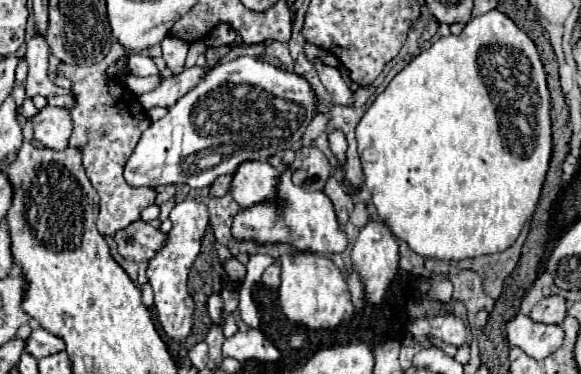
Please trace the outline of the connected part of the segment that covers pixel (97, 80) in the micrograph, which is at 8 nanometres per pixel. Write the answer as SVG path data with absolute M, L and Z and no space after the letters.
M114 43L110 53L104 61L90 65L90 67L78 67L78 65L66 65L60 63L58 73L68 77L72 81L72 91L76 99L76 107L70 111L74 133L70 137L72 147L82 147L82 167L94 185L94 189L100 195L100 215L96 221L96 227L102 235L114 235L116 231L128 227L130 223L140 219L140 211L150 207L156 199L156 191L148 187L134 189L126 185L122 171L124 165L134 151L140 135L148 129L150 121L144 109L138 105L138 97L128 93L120 83L106 79L104 71L108 65L116 63L124 55L124 47L120 43Z

